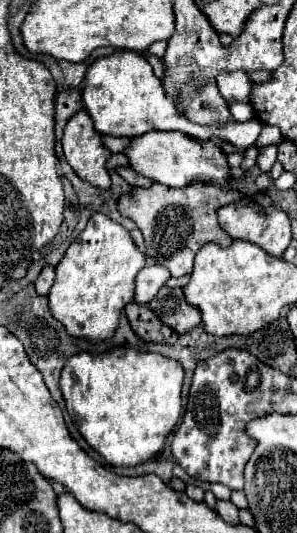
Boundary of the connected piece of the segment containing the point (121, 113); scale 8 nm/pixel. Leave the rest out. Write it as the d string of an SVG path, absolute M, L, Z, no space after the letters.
M116 50L110 56L98 58L86 72L88 88L82 92L84 106L94 122L94 128L104 136L128 136L136 138L150 130L180 130L184 134L196 136L200 140L210 138L222 138L226 142L232 142L238 148L248 148L256 142L256 138L262 132L264 124L258 124L258 120L248 122L236 122L230 120L220 128L206 128L192 124L186 116L180 116L172 104L170 98L166 98L160 80L154 76L154 70L150 62L130 50Z

